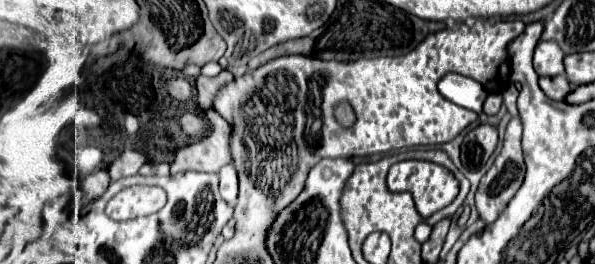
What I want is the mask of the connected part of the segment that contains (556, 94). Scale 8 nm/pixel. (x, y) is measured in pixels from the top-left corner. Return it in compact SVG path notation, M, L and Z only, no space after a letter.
M555 76L555 78L541 78L539 80L541 90L551 98L551 100L565 100L565 96L571 92L571 86L567 84L565 76Z

